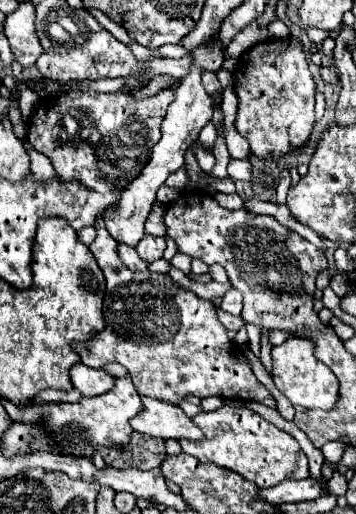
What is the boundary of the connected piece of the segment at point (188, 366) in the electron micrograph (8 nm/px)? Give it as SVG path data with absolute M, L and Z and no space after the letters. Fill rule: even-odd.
M98 220L96 230L98 236L90 244L90 252L106 278L106 326L94 338L74 344L82 364L102 368L110 362L118 362L132 376L140 396L170 404L178 404L192 394L198 398L220 396L254 400L276 408L276 400L256 380L242 348L226 336L226 328L220 324L212 302L194 296L194 292L182 292L166 274L132 272L120 264L116 254L118 242L108 234L104 222Z

